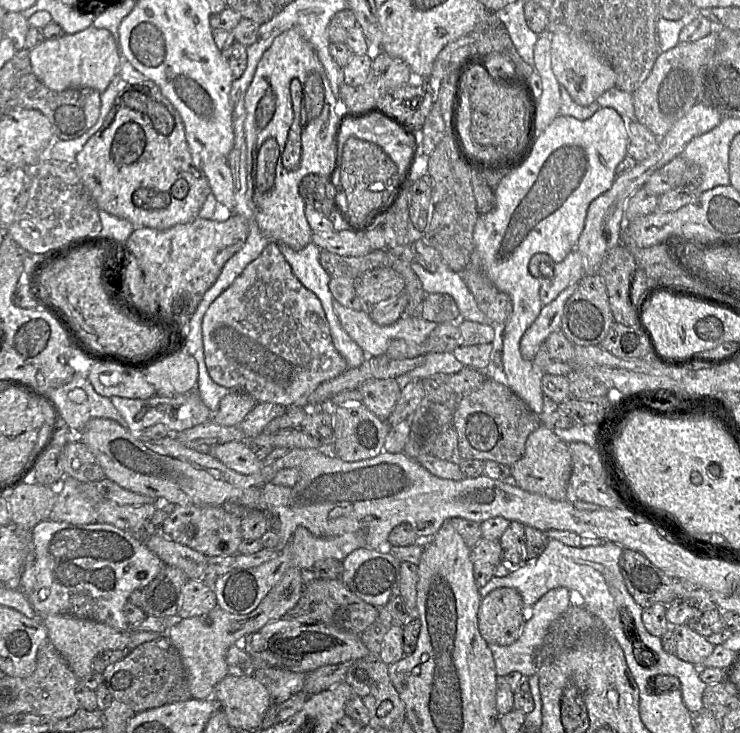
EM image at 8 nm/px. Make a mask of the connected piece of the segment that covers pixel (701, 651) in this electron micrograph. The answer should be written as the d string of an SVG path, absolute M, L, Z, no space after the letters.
M686 624L671 626L676 639L675 655L695 666L701 666L703 661L713 652L714 645L706 637L694 632Z

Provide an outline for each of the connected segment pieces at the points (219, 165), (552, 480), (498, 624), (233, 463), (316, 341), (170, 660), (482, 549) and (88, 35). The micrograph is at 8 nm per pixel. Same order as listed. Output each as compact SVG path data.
M227 158L202 161L201 169L208 180L211 194L217 202L233 211L234 183Z
M539 426L527 438L525 454L511 467L511 476L521 489L541 494L552 500L566 500L567 485L572 472L572 459L568 444L552 430Z
M497 588L480 603L478 629L489 646L514 643L520 636L524 622L523 601L514 588Z
M243 442L216 444L207 452L228 468L244 475L259 473L264 466L257 452Z
M275 242L210 304L201 329L211 379L252 395L258 403L306 408L308 397L319 385L348 369L334 347L320 300L300 283Z
M167 636L130 649L125 657L109 665L102 677L113 698L131 707L135 713L192 698L181 656Z
M482 537L471 548L471 560L476 584L481 588L494 577L496 567L502 562L502 548L499 540Z
M92 25L75 34L45 40L31 49L29 55L34 74L46 87L54 91L88 87L102 93L118 75L122 64L122 55L114 35L106 29Z

